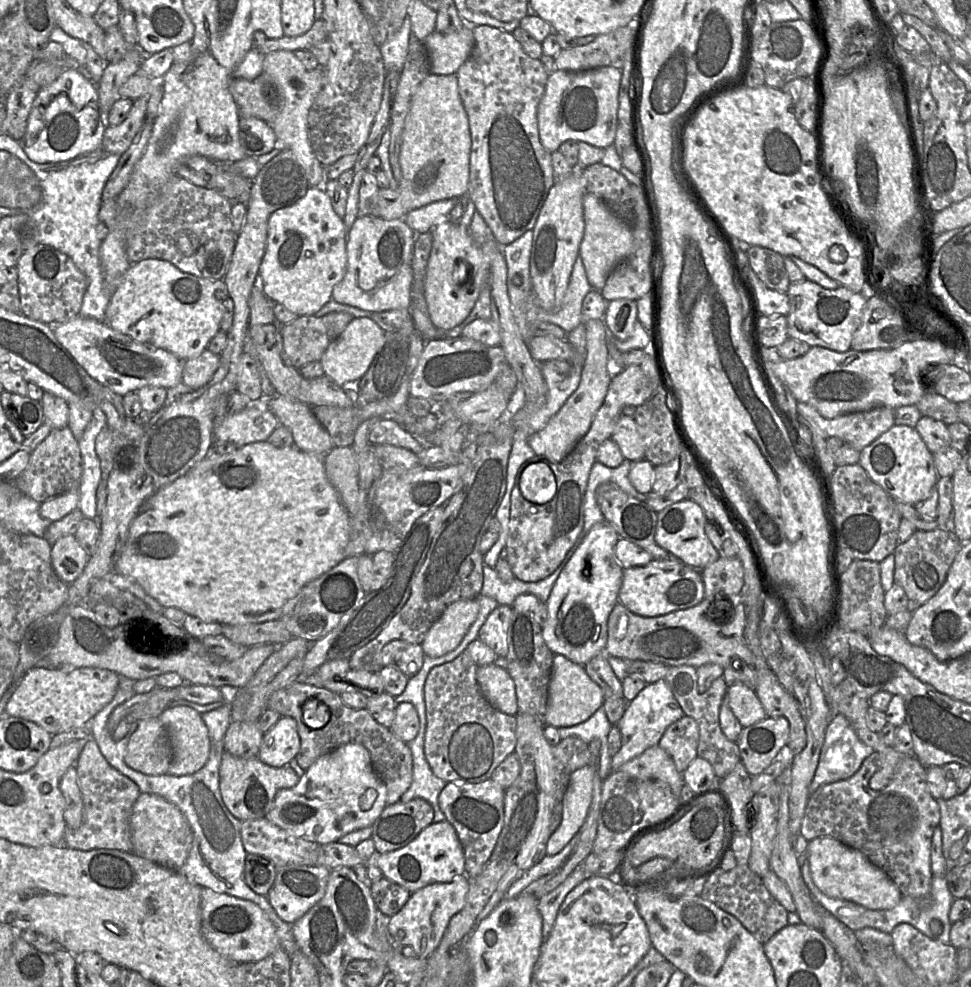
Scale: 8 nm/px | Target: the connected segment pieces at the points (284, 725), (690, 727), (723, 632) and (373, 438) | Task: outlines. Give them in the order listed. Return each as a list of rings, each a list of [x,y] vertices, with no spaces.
[[[281,716],[277,723],[264,733],[258,758],[266,765],[283,767],[296,758],[300,750],[300,736],[293,718]]]
[[[687,715],[672,723],[664,732],[658,745],[673,759],[676,769],[683,773],[698,756],[699,727]]]
[[[739,595],[725,600],[724,596],[720,598],[713,603],[704,598],[694,607],[655,617],[637,615],[618,602],[608,617],[605,653],[627,661],[652,661],[696,668],[707,663],[726,668],[733,657],[739,657],[754,668],[755,656],[744,640],[746,608]]]
[[[380,419],[369,432],[369,442],[373,445],[388,444],[405,448],[418,455],[424,446],[412,434],[391,419]]]

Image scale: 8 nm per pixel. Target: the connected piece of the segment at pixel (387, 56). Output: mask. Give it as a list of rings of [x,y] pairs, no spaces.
[[[407,16],[401,28],[380,46],[384,67],[387,72],[402,72],[408,55],[410,33],[411,22]]]

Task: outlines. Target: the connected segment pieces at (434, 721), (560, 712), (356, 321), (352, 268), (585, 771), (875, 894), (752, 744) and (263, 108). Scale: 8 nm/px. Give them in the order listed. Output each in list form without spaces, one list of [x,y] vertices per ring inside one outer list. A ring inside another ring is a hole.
[[[465,649],[456,659],[434,667],[424,685],[427,725],[424,754],[433,773],[447,783],[481,783],[515,750],[516,717],[494,708],[481,693],[476,679],[477,665]]]
[[[554,654],[548,700],[543,716],[544,725],[564,728],[588,720],[605,701],[601,688],[587,675],[584,666],[572,662],[561,654]]]
[[[354,318],[343,333],[334,340],[320,359],[324,375],[337,385],[356,384],[367,372],[385,343],[385,332],[371,319]]]
[[[376,216],[358,217],[354,222],[352,228],[348,231],[347,240],[347,271],[344,278],[334,286],[332,291],[332,300],[356,307],[369,312],[382,312],[390,310],[409,310],[411,302],[411,290],[413,282],[412,259],[413,250],[416,241],[416,233],[404,222],[404,219],[382,219]]]
[[[590,765],[571,774],[563,797],[562,819],[547,842],[546,855],[558,854],[580,831],[592,801],[595,774]]]
[[[821,836],[811,840],[808,843],[807,854],[814,884],[829,897],[849,900],[873,910],[892,909],[902,898],[899,888],[883,870],[873,865],[861,851],[835,838]]]
[[[767,716],[744,727],[736,741],[740,759],[751,776],[760,774],[787,746],[789,723],[785,717]]]
[[[261,73],[253,80],[232,78],[229,91],[238,107],[239,117],[256,117],[266,122],[273,122],[284,106],[284,97],[273,78]]]

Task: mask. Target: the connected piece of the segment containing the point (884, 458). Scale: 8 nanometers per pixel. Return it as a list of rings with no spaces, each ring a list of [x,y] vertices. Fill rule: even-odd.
[[[893,425],[860,452],[858,463],[873,482],[886,491],[896,502],[916,505],[931,495],[936,487],[938,474],[933,454],[915,428]]]

